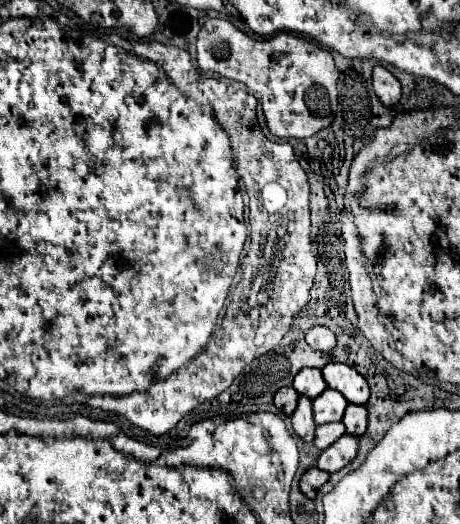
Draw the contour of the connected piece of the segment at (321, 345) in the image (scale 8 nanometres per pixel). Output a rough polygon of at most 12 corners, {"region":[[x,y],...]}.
{"region":[[315,326],[305,340],[311,348],[331,352],[335,334],[325,326]]}

